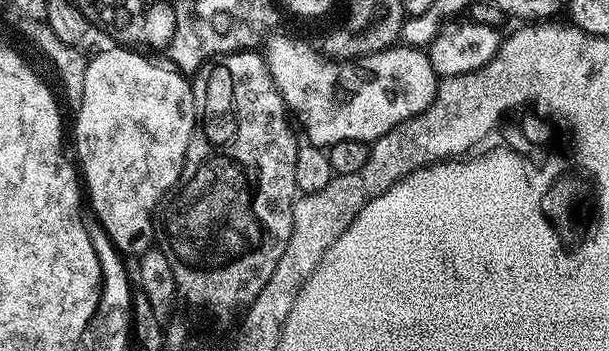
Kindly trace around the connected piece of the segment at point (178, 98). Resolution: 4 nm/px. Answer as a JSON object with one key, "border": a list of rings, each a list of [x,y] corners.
{"border":[[[111,46],[107,52],[102,52],[99,56],[89,57],[86,73],[84,74],[84,98],[76,110],[78,116],[74,120],[74,144],[78,147],[78,160],[80,165],[80,176],[84,181],[85,191],[88,193],[88,204],[94,207],[93,215],[107,231],[108,238],[111,239],[115,247],[122,254],[131,258],[137,258],[143,252],[155,247],[156,244],[156,209],[161,205],[165,195],[178,182],[178,176],[182,172],[182,163],[186,161],[186,151],[190,135],[194,129],[194,90],[191,81],[183,76],[181,72],[165,63],[153,64],[150,60],[145,60],[141,56],[141,51],[131,50],[126,46]]]}

